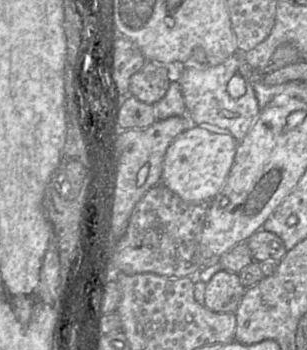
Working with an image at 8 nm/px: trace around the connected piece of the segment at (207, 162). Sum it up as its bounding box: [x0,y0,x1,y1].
[161,124,237,201]

